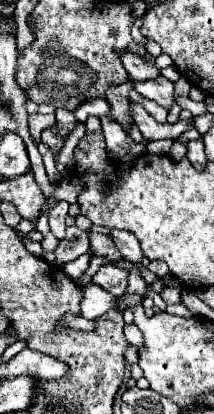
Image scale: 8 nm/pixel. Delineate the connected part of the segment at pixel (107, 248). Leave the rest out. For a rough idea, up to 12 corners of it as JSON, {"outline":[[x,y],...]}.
{"outline":[[90,232],[94,256],[118,262],[122,258],[108,234]]}

